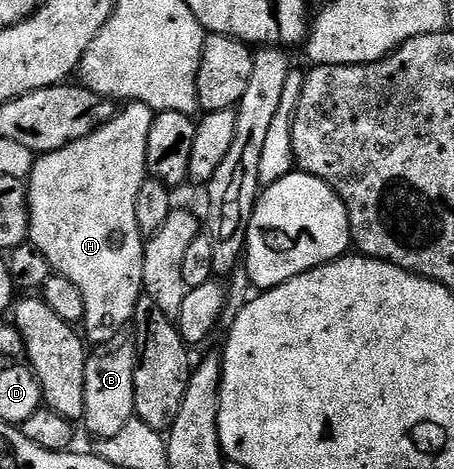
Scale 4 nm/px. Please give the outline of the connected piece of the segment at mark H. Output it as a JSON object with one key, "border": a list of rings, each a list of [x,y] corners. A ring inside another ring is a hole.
{"border":[[[126,102],[113,120],[95,133],[40,156],[27,180],[28,242],[47,257],[56,274],[67,277],[67,281],[75,281],[83,296],[83,335],[90,344],[112,344],[118,338],[116,335],[132,324],[137,302],[145,289],[143,257],[146,240],[139,229],[139,221],[135,221],[135,197],[139,197],[139,185],[143,185],[147,177],[147,137],[151,133],[154,114],[147,105]]]}

